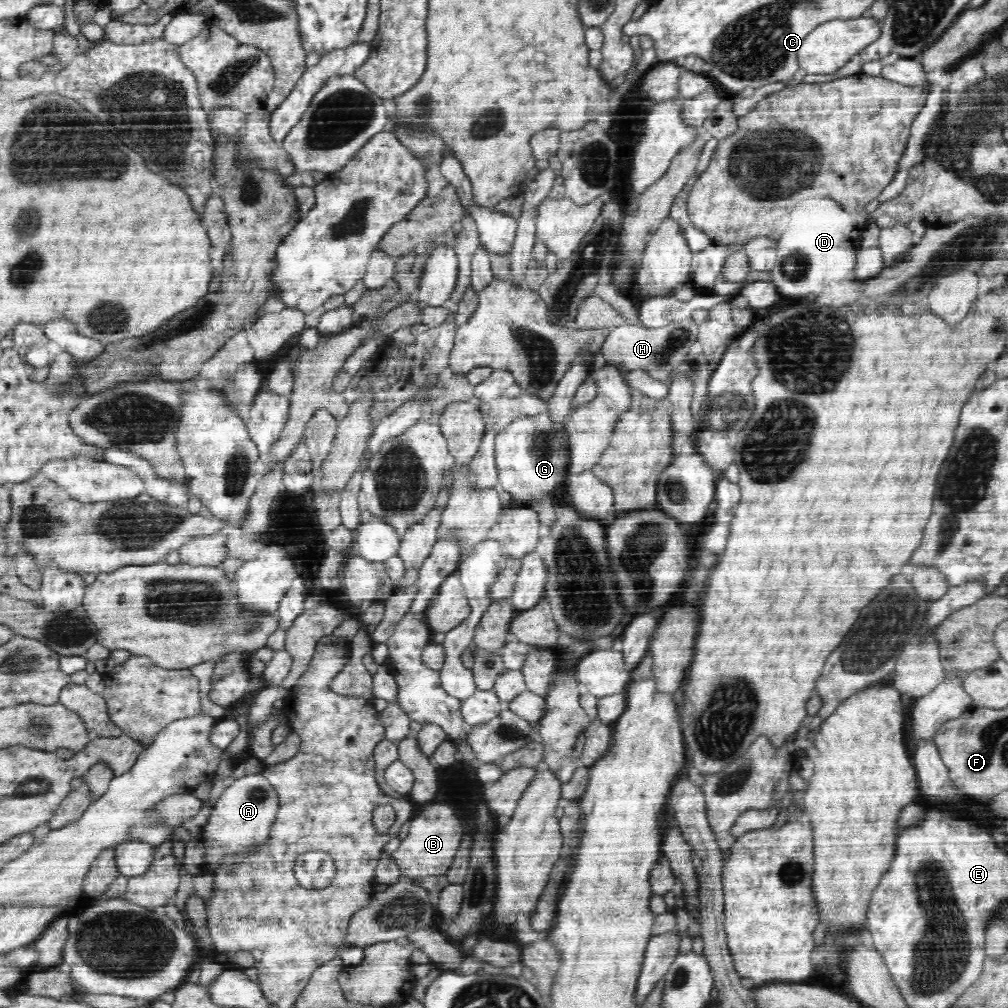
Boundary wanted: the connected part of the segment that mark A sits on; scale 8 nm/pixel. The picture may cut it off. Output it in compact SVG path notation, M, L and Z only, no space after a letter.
M246 774L236 778L224 789L214 805L211 806L210 818L204 827L204 846L206 846L206 860L218 862L226 856L232 856L240 850L254 848L252 852L260 850L258 844L270 842L270 830L275 824L276 813L279 810L279 796L270 781L263 775Z

